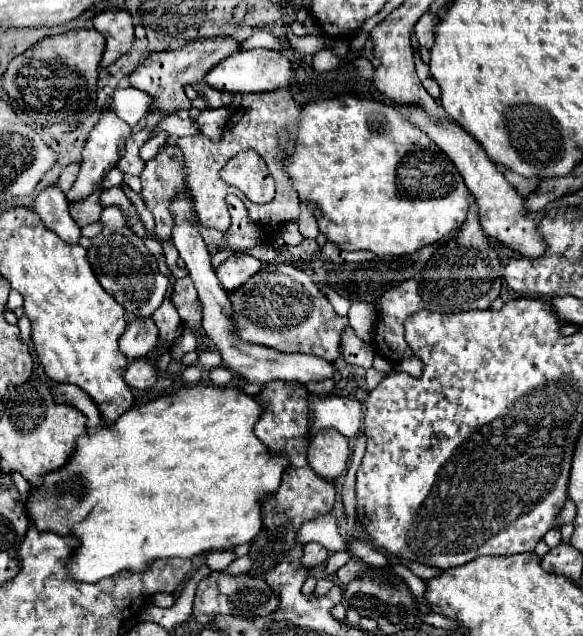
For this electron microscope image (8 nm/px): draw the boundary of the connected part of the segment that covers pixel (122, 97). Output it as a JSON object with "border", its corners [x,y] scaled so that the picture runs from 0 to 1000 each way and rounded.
{"border":[[[233,138],[199,142],[199,148],[192,154],[196,154],[196,160],[189,164],[189,170],[199,173],[199,179],[213,192],[220,192],[223,201],[237,198],[237,192],[264,170],[264,154],[257,154],[257,148],[247,148]]]}

